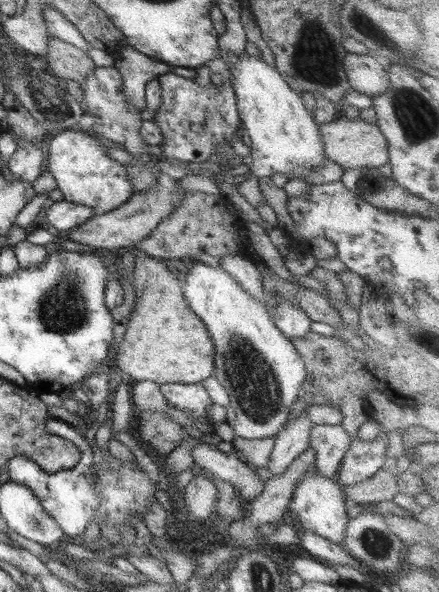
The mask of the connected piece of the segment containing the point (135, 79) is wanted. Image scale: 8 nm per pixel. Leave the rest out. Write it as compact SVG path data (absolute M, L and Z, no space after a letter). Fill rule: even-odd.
M123 44L123 48L114 52L113 56L115 57L114 67L117 67L123 79L123 95L127 97L129 105L133 105L137 111L143 113L147 107L146 83L158 79L160 75L168 74L171 66L143 55L131 47L131 44Z

